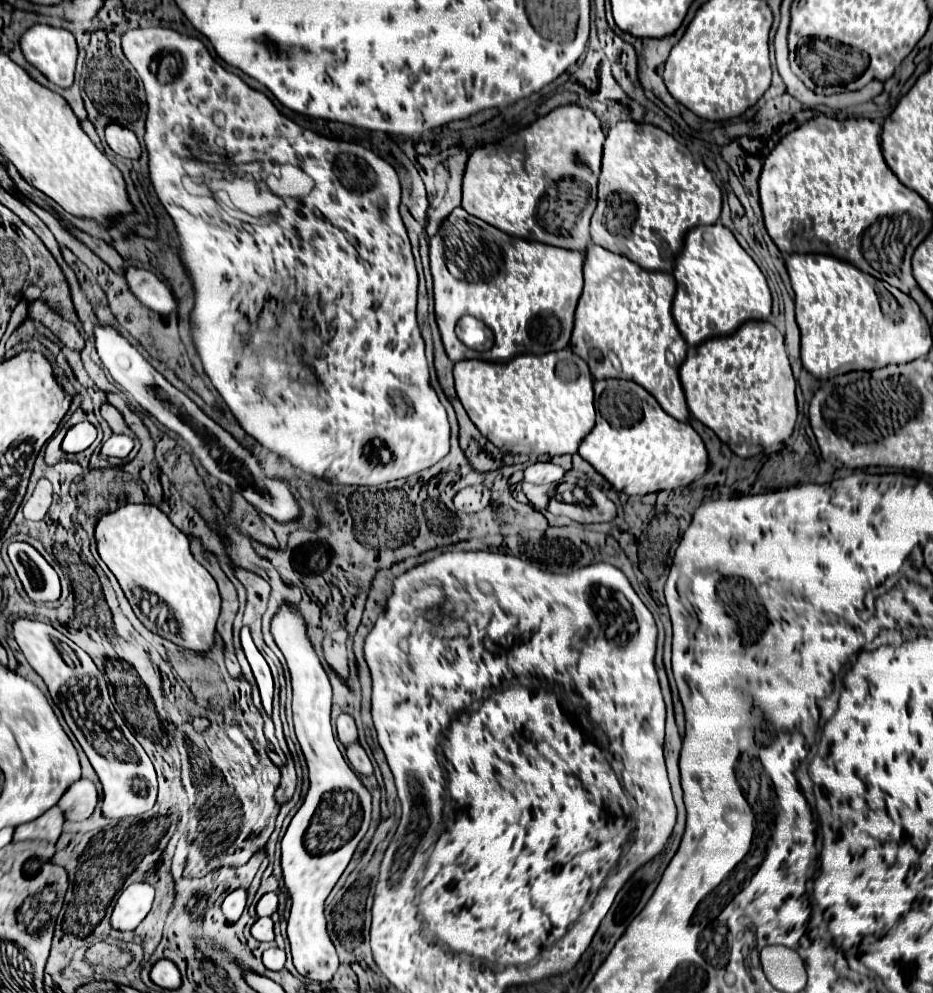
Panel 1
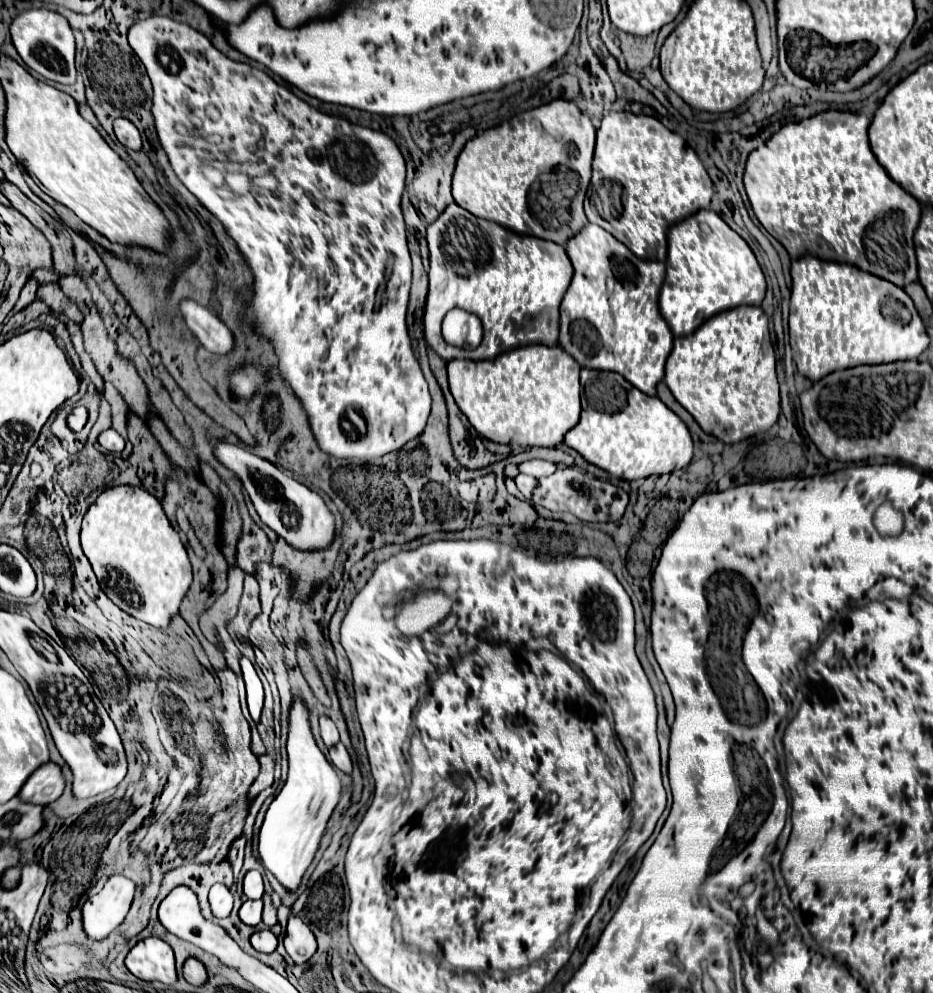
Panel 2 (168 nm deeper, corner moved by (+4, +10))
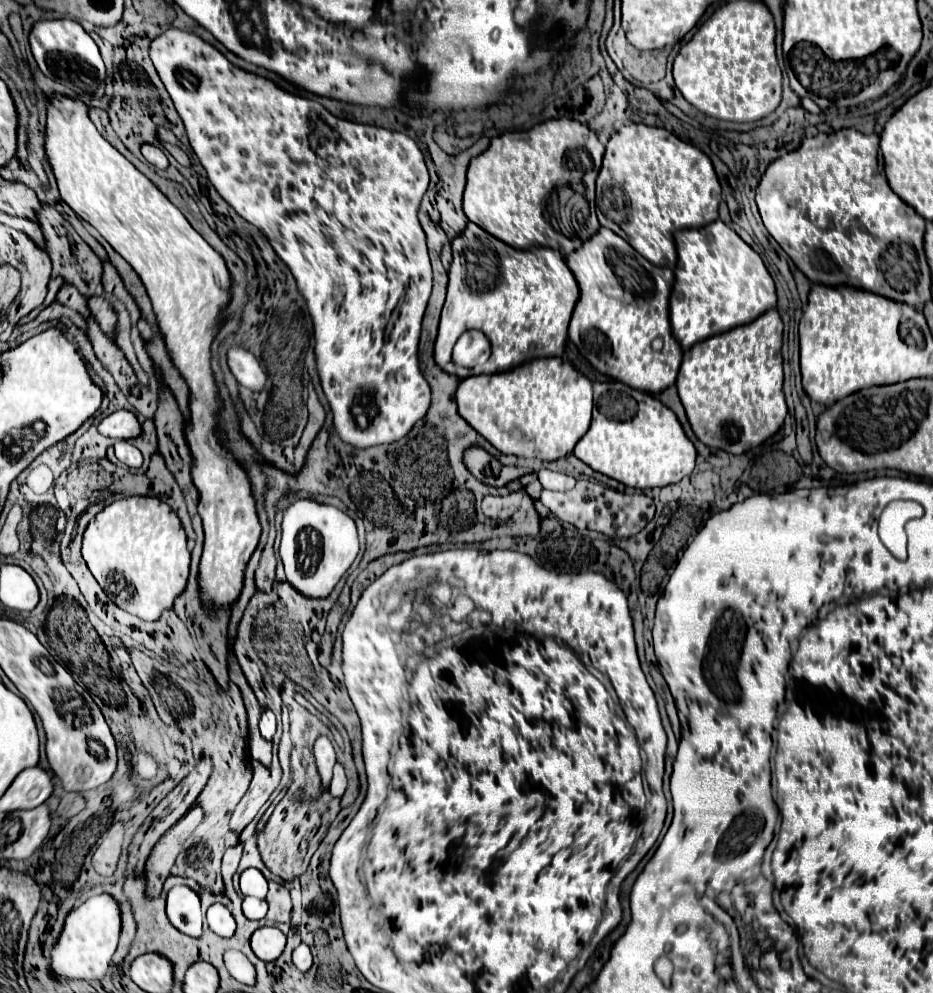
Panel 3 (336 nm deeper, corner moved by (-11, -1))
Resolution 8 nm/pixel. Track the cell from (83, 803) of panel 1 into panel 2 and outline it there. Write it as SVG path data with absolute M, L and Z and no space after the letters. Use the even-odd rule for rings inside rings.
M56 763L40 765L32 777L28 777L28 783L24 783L24 789L20 789L18 799L26 803L36 803L36 805L48 805L56 797L60 797L64 789L64 779L60 773L60 767Z

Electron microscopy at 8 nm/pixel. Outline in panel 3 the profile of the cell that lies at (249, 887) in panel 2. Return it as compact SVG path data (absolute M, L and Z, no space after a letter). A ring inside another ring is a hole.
M249 868L241 874L241 894L243 896L255 896L255 898L261 898L265 900L267 898L267 878L255 870L255 868Z

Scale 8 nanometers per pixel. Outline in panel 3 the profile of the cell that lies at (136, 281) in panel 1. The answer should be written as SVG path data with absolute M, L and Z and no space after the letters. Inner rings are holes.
M233 344L227 352L227 364L239 384L249 390L261 390L265 384L265 372L261 370L257 358L241 344Z

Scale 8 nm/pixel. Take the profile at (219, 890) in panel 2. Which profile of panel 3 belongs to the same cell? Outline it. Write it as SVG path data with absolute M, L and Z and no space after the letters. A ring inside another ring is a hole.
M221 902L213 904L213 906L207 910L207 922L209 922L209 928L211 928L217 936L223 936L223 938L233 936L235 926L237 926L233 914L231 914L229 908L223 906Z

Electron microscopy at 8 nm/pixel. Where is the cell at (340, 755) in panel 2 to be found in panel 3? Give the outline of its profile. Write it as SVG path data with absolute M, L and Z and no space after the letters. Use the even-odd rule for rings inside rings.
M337 762L337 764L335 764L335 770L333 770L333 780L331 780L329 790L331 790L333 796L341 798L341 796L345 794L345 790L347 790L347 784L349 784L349 780L347 780L345 768L343 768L343 764Z

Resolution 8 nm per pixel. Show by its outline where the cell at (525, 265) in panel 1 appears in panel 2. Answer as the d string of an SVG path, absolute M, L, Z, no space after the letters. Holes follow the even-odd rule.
M456 203L448 205L446 211L428 227L426 237L430 247L430 271L428 271L430 287L428 287L426 309L424 309L424 335L428 345L444 361L494 359L496 355L514 347L522 347L530 343L544 343L544 345L558 343L558 307L572 279L572 263L562 245L556 245L546 239L530 237L530 235L512 233L492 221L474 217L472 213L464 211ZM454 307L462 307L464 311L470 311L476 317L480 317L484 327L484 339L478 349L464 351L464 349L448 345L442 339L442 333L440 333L442 319Z

